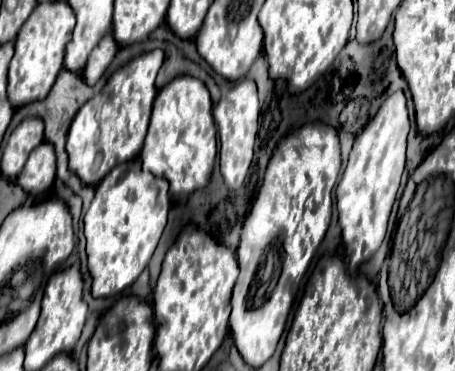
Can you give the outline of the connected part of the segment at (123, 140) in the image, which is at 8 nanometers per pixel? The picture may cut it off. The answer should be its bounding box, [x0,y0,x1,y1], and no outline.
[66,50,162,186]

